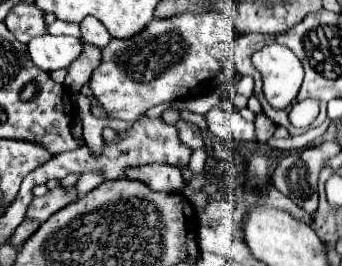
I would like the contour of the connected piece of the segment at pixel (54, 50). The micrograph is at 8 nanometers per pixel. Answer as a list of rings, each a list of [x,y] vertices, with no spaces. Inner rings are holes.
[[[41,35],[29,41],[29,55],[33,63],[47,71],[53,73],[57,69],[67,69],[83,51],[83,41],[77,37],[69,35]]]

